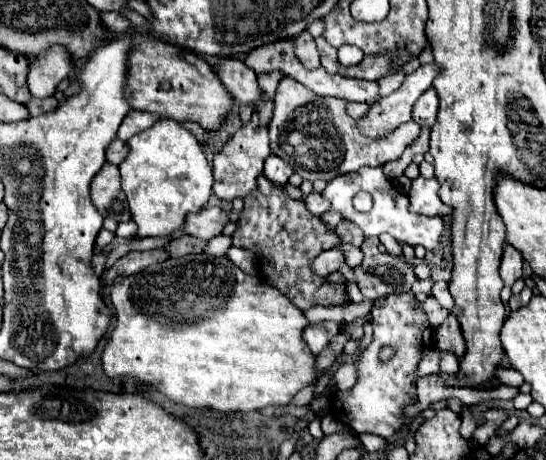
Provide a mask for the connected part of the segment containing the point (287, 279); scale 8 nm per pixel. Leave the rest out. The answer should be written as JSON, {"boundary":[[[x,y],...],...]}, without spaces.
{"boundary":[[[263,176],[257,178],[257,188],[245,196],[245,208],[241,212],[241,218],[239,218],[239,228],[237,232],[233,234],[233,246],[239,246],[239,248],[247,248],[255,254],[255,264],[257,264],[257,272],[259,276],[267,282],[267,284],[273,284],[279,292],[283,292],[299,310],[309,310],[311,306],[339,306],[339,304],[347,304],[349,302],[349,296],[347,296],[347,284],[343,282],[329,282],[327,278],[323,276],[317,276],[311,268],[311,262],[313,258],[323,252],[323,250],[329,250],[333,246],[341,244],[337,232],[333,228],[329,228],[319,216],[313,216],[305,204],[301,200],[293,200],[287,192],[285,192],[285,186],[277,186],[273,182],[269,182]]]}

